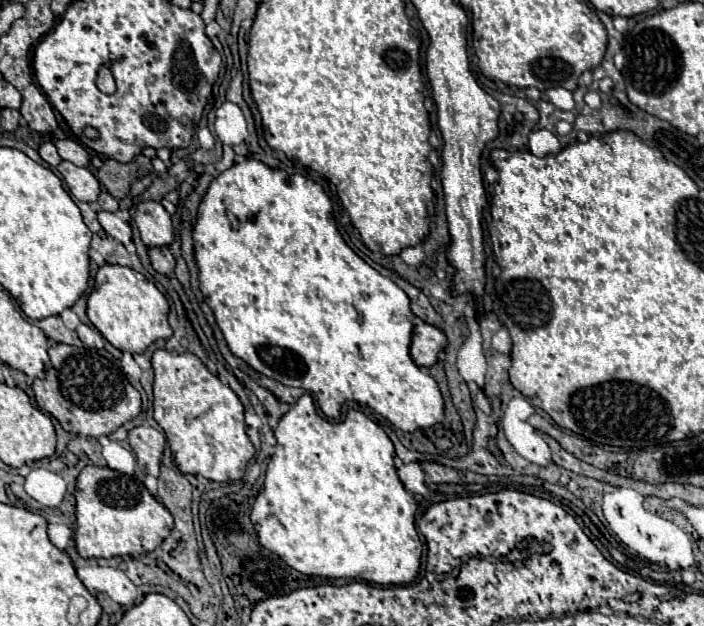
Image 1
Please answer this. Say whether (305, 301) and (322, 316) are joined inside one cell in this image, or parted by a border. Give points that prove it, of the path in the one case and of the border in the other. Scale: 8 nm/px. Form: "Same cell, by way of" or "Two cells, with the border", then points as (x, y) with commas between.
Same cell, by way of (311, 309)

